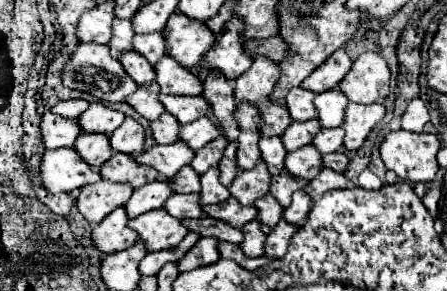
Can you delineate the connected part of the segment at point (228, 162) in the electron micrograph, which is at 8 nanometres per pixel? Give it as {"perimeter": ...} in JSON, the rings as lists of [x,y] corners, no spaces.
{"perimeter":[[[229,143],[225,147],[223,157],[221,157],[217,169],[219,169],[219,181],[221,181],[221,185],[229,187],[231,181],[233,181],[233,177],[235,177],[235,173],[237,173],[237,169],[235,169],[235,143]]]}

